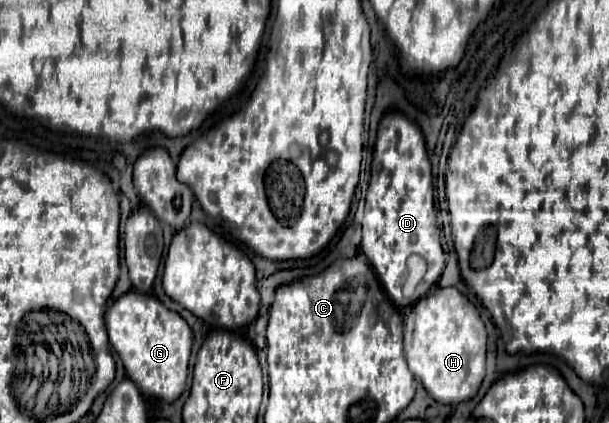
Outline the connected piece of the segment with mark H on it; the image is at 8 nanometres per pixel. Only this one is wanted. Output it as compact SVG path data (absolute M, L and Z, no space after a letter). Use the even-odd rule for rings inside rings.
M439 288L421 298L405 318L405 354L407 364L413 376L423 384L427 394L439 404L457 406L465 400L471 400L485 378L485 352L487 352L487 332L477 308L457 290L457 288Z

